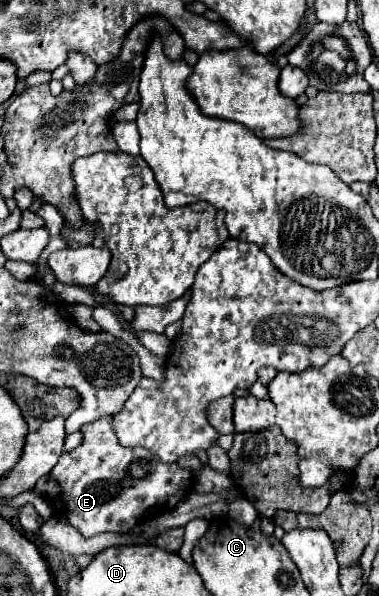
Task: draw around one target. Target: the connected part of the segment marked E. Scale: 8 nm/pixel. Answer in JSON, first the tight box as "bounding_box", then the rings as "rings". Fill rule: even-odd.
{"bounding_box":[31,415,193,535],"rings":[[[111,415],[81,427],[83,441],[77,449],[63,453],[55,469],[41,477],[31,489],[49,490],[57,511],[83,535],[113,531],[127,533],[129,527],[161,511],[173,509],[191,489],[193,475],[177,463],[161,463],[143,447],[121,447],[111,425]]]}

